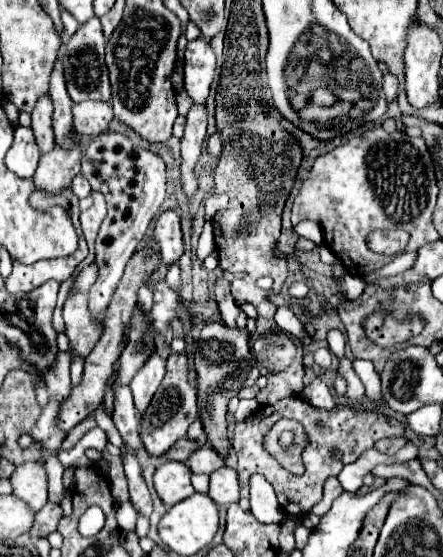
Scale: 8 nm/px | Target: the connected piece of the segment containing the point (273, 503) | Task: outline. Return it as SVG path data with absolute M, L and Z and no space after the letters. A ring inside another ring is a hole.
M261 474L249 480L251 513L265 524L283 521L284 513L271 484Z

